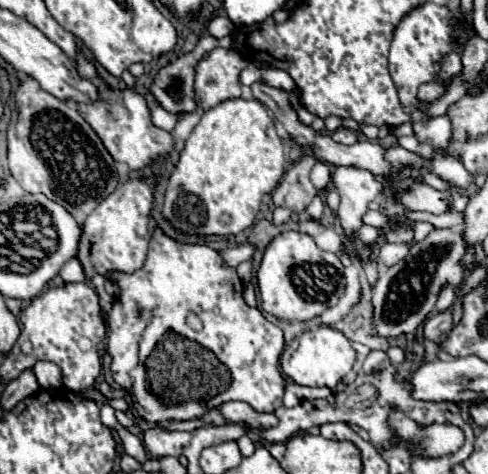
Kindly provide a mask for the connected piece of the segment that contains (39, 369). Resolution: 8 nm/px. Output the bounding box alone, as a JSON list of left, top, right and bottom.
[32,360,64,390]

